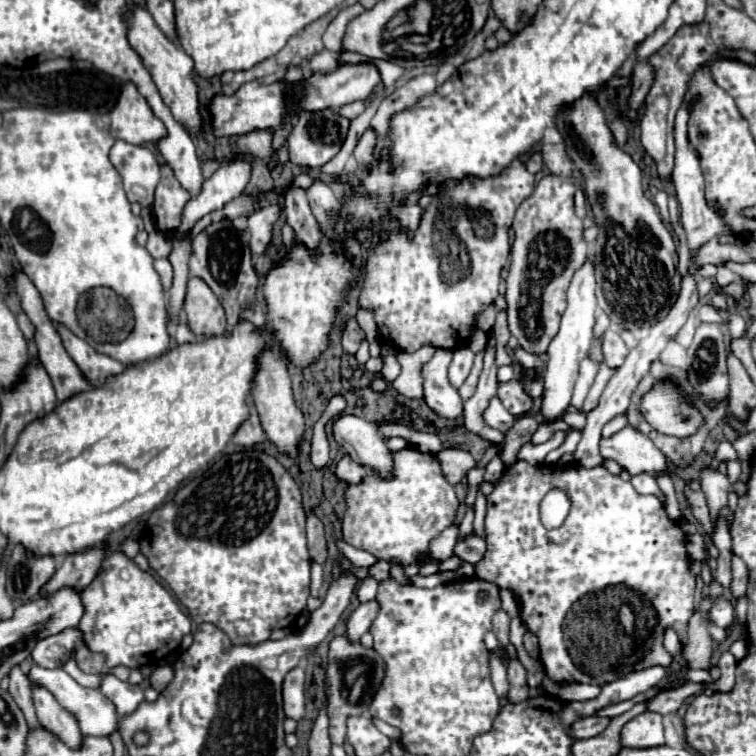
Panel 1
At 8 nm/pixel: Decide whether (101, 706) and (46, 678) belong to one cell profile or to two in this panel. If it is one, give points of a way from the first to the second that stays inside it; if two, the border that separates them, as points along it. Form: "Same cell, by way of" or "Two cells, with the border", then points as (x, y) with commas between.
Same cell, by way of (95, 705), (65, 694)

